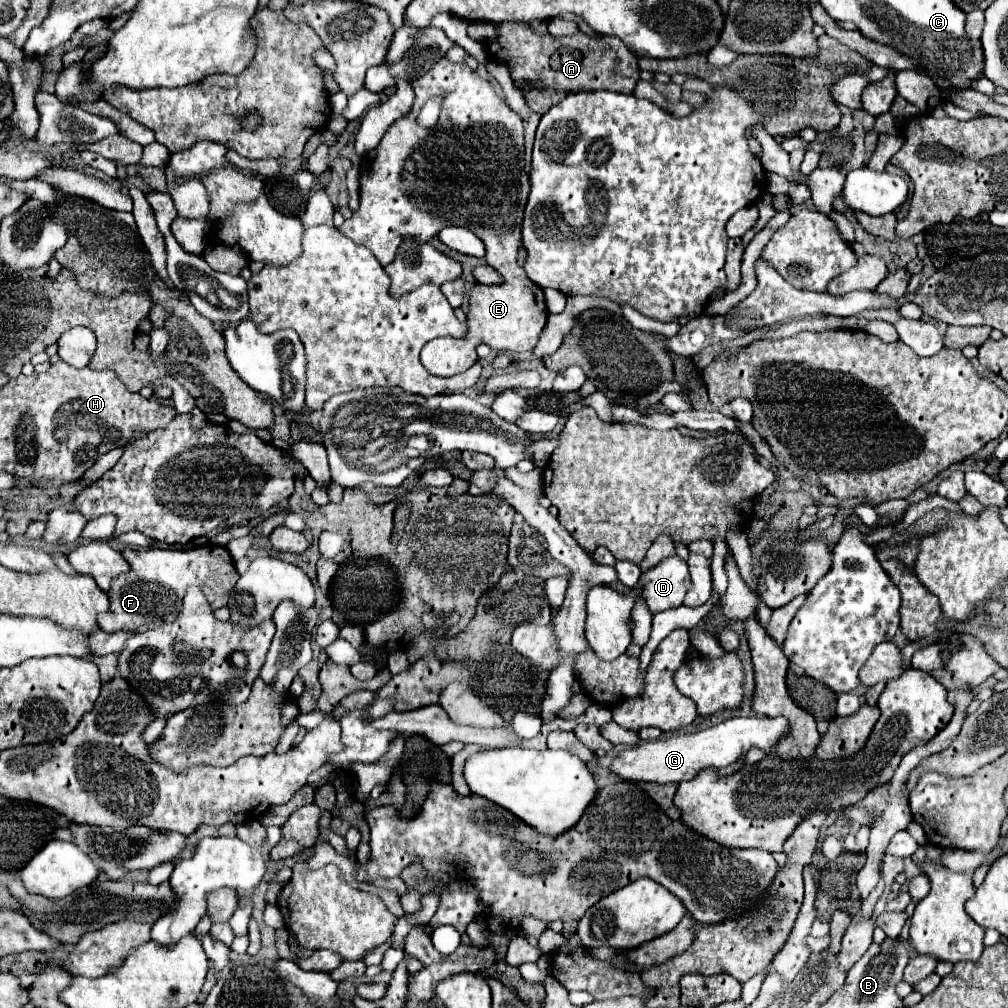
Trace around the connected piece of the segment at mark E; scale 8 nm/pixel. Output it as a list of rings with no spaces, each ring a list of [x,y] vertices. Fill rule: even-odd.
[[[444,57],[444,59],[440,59],[426,75],[422,75],[422,77],[410,81],[410,85],[412,85],[412,89],[416,91],[414,107],[412,107],[412,111],[410,111],[404,119],[396,121],[396,125],[392,125],[392,127],[384,133],[384,137],[382,137],[382,141],[378,143],[376,149],[368,151],[368,153],[362,157],[362,169],[360,169],[360,209],[352,215],[352,219],[346,219],[346,221],[344,221],[344,225],[340,227],[340,231],[342,231],[346,237],[350,237],[354,243],[368,247],[368,249],[372,251],[372,255],[378,257],[378,261],[380,261],[382,265],[388,265],[388,263],[394,261],[396,249],[400,247],[402,241],[406,241],[406,239],[428,241],[430,237],[438,235],[438,231],[440,231],[442,227],[448,227],[448,225],[466,227],[466,229],[470,229],[472,233],[476,233],[476,235],[484,241],[484,245],[486,245],[486,261],[488,261],[490,267],[494,267],[494,269],[502,275],[502,283],[500,283],[500,285],[474,285],[474,287],[468,291],[468,299],[470,299],[470,305],[468,305],[470,309],[468,309],[468,313],[466,313],[466,329],[468,329],[468,333],[466,333],[464,337],[460,337],[460,339],[456,339],[456,337],[434,339],[434,341],[430,341],[428,345],[424,345],[422,355],[420,355],[420,357],[422,357],[422,365],[424,365],[430,373],[440,375],[440,377],[450,377],[450,375],[456,375],[456,373],[466,371],[468,367],[472,367],[472,365],[476,363],[476,347],[478,347],[480,343],[490,345],[494,351],[508,351],[508,353],[526,353],[526,351],[532,351],[532,349],[536,347],[536,343],[538,343],[538,337],[540,337],[544,325],[546,325],[546,303],[544,303],[544,293],[542,293],[542,289],[540,289],[536,283],[532,283],[532,281],[526,277],[524,269],[520,269],[520,265],[518,265],[518,249],[520,249],[520,245],[522,245],[522,215],[524,215],[526,199],[528,199],[528,193],[530,193],[530,179],[528,179],[528,173],[524,171],[524,129],[522,129],[522,119],[520,119],[520,115],[514,113],[514,111],[506,105],[506,101],[502,101],[502,99],[496,95],[494,87],[492,87],[488,81],[480,79],[478,73],[474,73],[466,63],[460,63],[460,65],[458,65],[458,63],[452,63],[452,61],[448,61],[448,59]],[[426,95],[444,97],[444,99],[442,99],[442,111],[440,111],[438,123],[436,123],[434,127],[428,127],[428,129],[416,123],[416,117],[418,117],[420,109],[422,109],[424,103],[426,103]]]

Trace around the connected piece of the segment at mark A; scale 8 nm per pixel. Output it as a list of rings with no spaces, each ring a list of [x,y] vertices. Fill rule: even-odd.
[[[498,23],[494,25],[498,35],[496,39],[486,43],[486,51],[490,61],[502,63],[508,67],[510,77],[514,83],[524,83],[530,87],[528,93],[524,93],[524,101],[526,107],[536,111],[536,113],[544,113],[548,111],[552,105],[563,101],[566,95],[570,93],[580,93],[580,91],[598,91],[598,89],[608,89],[608,91],[618,91],[618,93],[632,93],[636,83],[640,81],[640,67],[638,67],[638,57],[628,51],[628,47],[612,35],[586,35],[582,31],[570,35],[570,37],[554,37],[550,33],[546,35],[538,35],[530,23]]]

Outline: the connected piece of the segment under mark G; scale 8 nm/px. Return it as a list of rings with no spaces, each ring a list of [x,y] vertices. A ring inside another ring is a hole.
[[[734,717],[720,725],[708,727],[692,735],[676,735],[658,741],[642,741],[640,745],[620,751],[612,761],[612,773],[626,781],[654,781],[654,783],[682,783],[694,779],[704,767],[728,767],[742,759],[752,747],[770,753],[780,739],[790,731],[786,717]]]

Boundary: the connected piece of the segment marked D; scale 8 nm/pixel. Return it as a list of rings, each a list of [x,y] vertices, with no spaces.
[[[668,557],[642,575],[642,599],[652,613],[680,607],[690,589],[688,565],[678,557]]]

